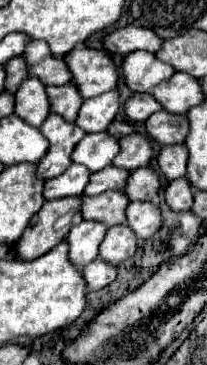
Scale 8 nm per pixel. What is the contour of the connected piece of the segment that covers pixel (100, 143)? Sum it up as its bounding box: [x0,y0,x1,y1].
[72,132,120,172]

